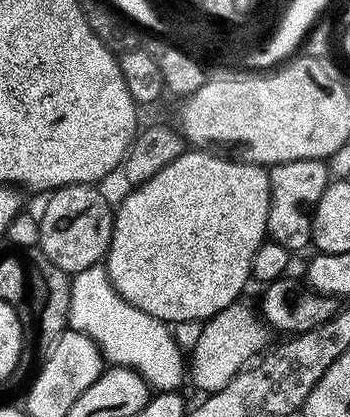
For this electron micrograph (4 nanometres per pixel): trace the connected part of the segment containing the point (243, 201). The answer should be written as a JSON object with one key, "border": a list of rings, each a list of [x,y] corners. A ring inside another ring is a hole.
{"border":[[[189,151],[189,161],[181,159],[181,163],[177,163],[179,169],[169,168],[169,173],[166,173],[164,169],[157,171],[157,181],[153,179],[153,183],[149,183],[149,187],[145,187],[145,191],[141,195],[132,195],[131,192],[128,192],[124,196],[124,201],[117,205],[113,213],[111,246],[108,247],[105,258],[105,268],[109,279],[115,290],[126,301],[133,303],[133,307],[137,307],[141,311],[168,323],[176,323],[175,321],[199,321],[198,323],[203,323],[215,317],[225,307],[236,304],[242,298],[239,296],[242,295],[247,281],[252,280],[251,264],[253,263],[253,255],[257,255],[257,247],[261,247],[261,243],[268,236],[267,220],[271,210],[271,179],[268,170],[262,165],[244,163],[242,160],[239,160],[240,162],[226,161],[225,158],[214,157],[211,153],[214,152]],[[187,163],[191,163],[191,175],[187,173],[187,177],[185,177],[183,173],[175,173],[175,171],[183,171],[183,167],[189,167]],[[175,175],[179,175],[179,179],[187,179],[187,181],[179,181],[179,187],[183,187],[183,189],[163,189],[163,187],[177,187],[177,185],[167,185],[167,183],[177,183]]]}

